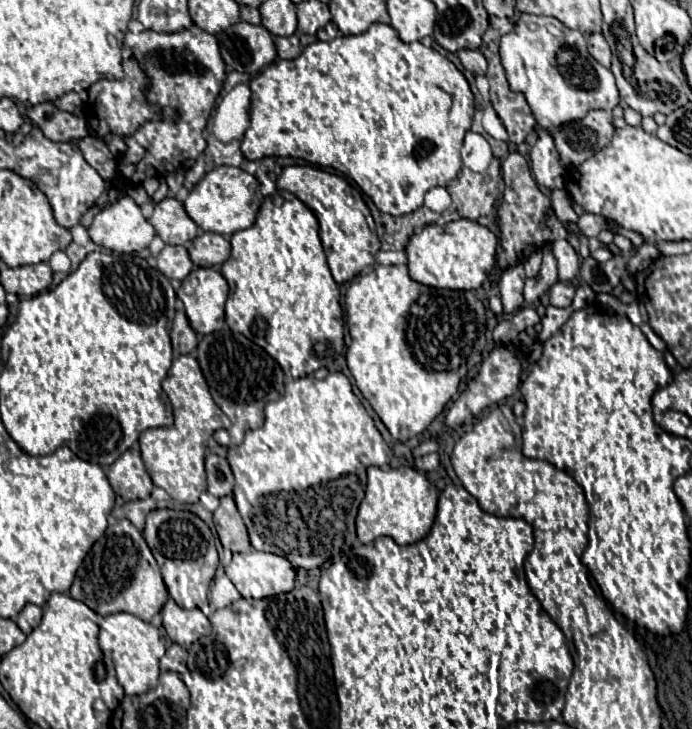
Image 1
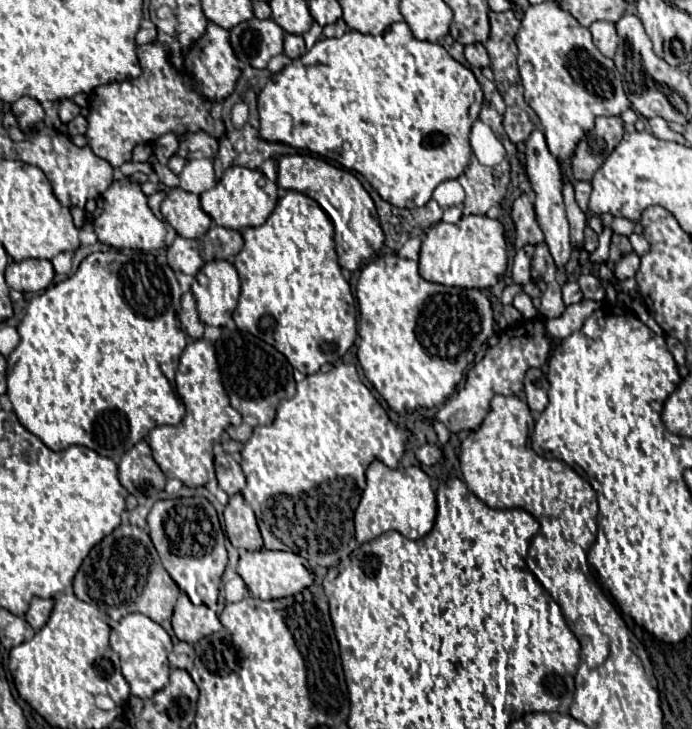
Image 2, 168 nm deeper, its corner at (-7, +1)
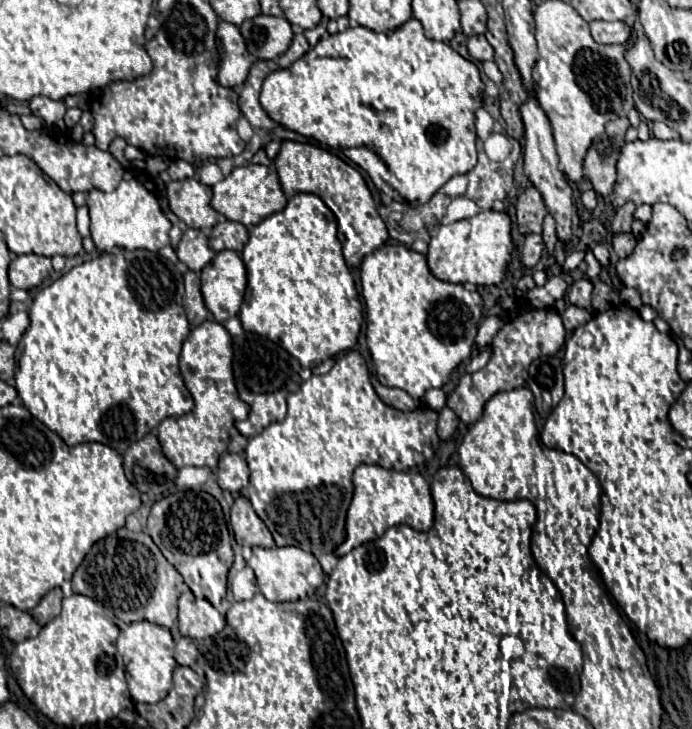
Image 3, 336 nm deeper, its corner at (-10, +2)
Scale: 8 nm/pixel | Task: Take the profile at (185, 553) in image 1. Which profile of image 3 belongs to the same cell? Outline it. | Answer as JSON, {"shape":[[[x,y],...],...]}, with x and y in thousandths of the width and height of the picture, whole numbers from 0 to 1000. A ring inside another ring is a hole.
{"shape":[[[292,672],[246,678],[217,697],[211,724],[240,768],[263,787],[280,818],[298,820],[315,834],[327,818],[327,790],[338,771],[332,730],[315,686]]]}

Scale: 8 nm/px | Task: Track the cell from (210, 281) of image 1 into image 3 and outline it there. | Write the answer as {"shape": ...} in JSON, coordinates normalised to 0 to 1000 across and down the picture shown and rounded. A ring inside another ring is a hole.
{"shape":[[[321,343],[292,370],[292,406],[315,442],[341,433],[353,412],[355,365],[338,343]]]}

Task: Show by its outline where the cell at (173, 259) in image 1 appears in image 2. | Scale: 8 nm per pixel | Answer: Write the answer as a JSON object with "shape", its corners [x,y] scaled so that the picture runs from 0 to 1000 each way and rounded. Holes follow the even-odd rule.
{"shape":[[[256,325],[250,336],[241,342],[241,361],[250,372],[262,372],[267,377],[282,377],[290,364],[290,347],[288,347],[288,333],[282,328],[267,328]]]}

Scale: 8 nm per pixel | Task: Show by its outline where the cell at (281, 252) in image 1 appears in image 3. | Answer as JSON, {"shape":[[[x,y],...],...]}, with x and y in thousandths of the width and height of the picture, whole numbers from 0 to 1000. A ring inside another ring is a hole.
{"shape":[[[428,266],[408,291],[382,299],[361,316],[361,329],[350,343],[350,357],[358,370],[358,395],[344,433],[353,453],[405,472],[431,491],[436,505],[454,505],[471,491],[506,480],[520,458],[523,417],[486,318],[488,307],[483,291],[457,266]]]}

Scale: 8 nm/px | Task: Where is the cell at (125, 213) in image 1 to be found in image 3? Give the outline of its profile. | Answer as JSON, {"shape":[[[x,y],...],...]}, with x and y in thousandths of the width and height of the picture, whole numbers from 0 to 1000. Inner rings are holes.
{"shape":[[[182,233],[179,247],[162,263],[130,261],[127,269],[127,291],[130,291],[130,318],[136,337],[147,346],[159,346],[162,340],[182,343],[231,343],[246,335],[243,318],[249,313],[240,294],[231,288],[225,269],[211,258],[214,241],[202,233]]]}

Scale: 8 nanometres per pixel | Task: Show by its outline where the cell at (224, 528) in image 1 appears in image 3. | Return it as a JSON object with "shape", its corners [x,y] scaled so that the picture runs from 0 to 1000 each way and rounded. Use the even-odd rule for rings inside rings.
{"shape":[[[353,680],[341,683],[341,689],[332,700],[332,711],[335,711],[338,738],[347,749],[361,749],[361,752],[367,752],[367,749],[396,752],[399,749],[393,741],[393,733],[387,730],[384,719],[367,702],[358,683],[353,683]]]}

